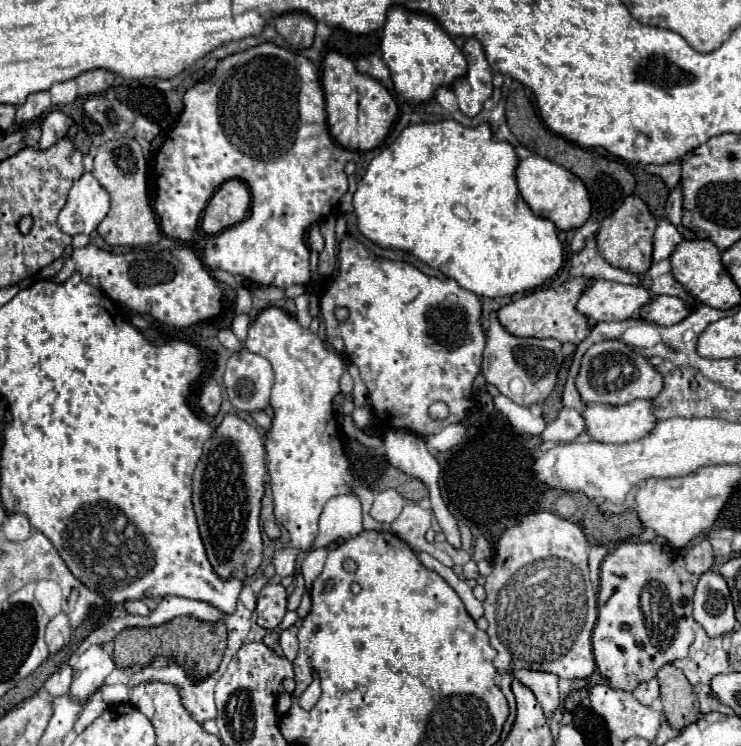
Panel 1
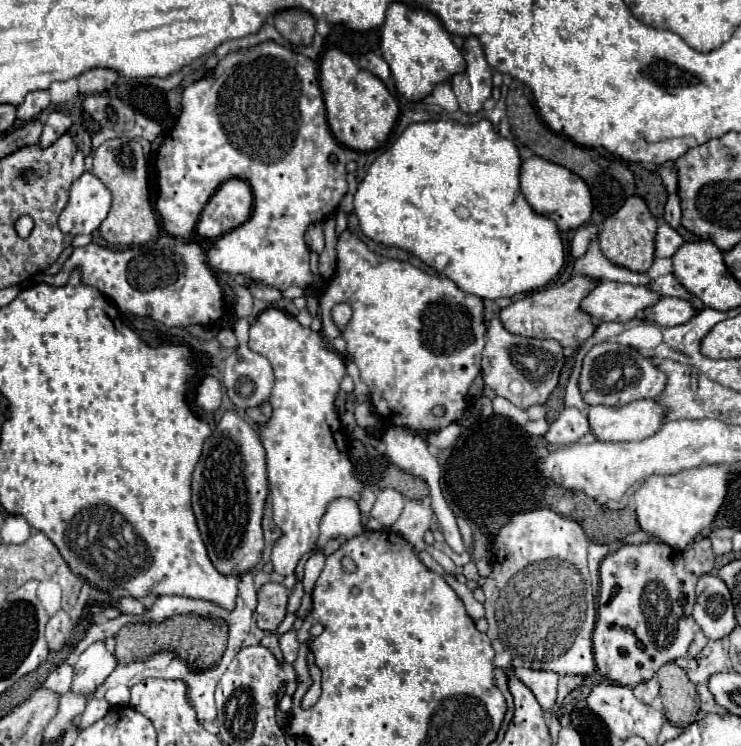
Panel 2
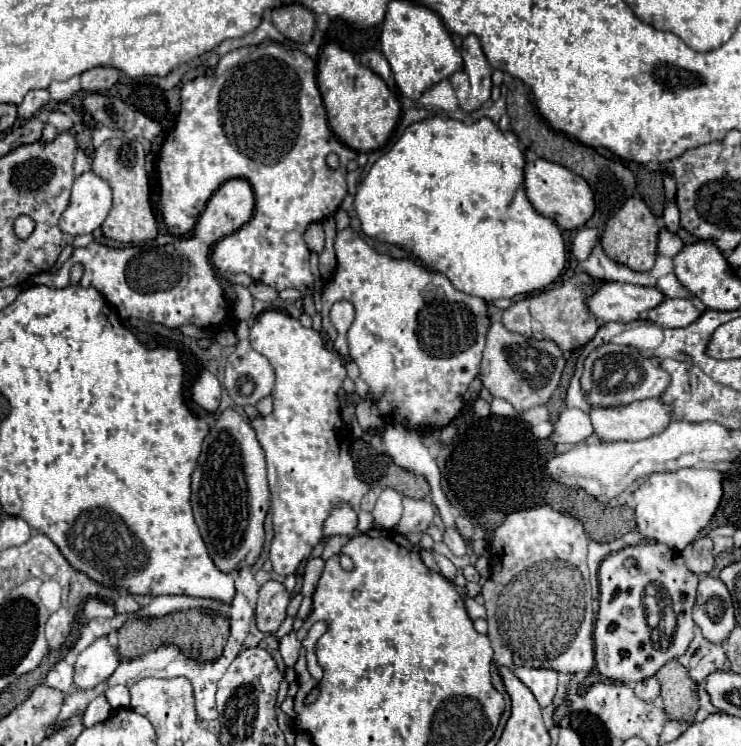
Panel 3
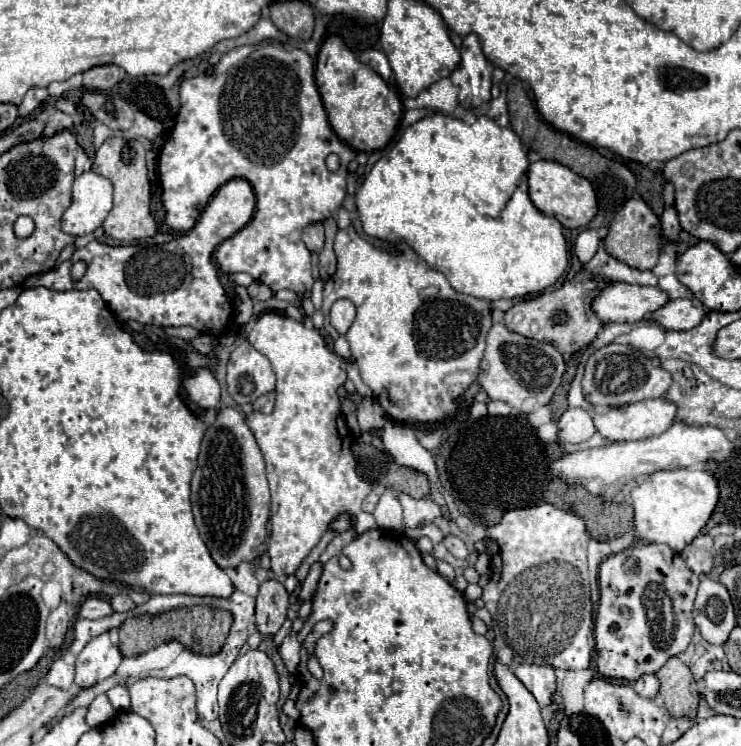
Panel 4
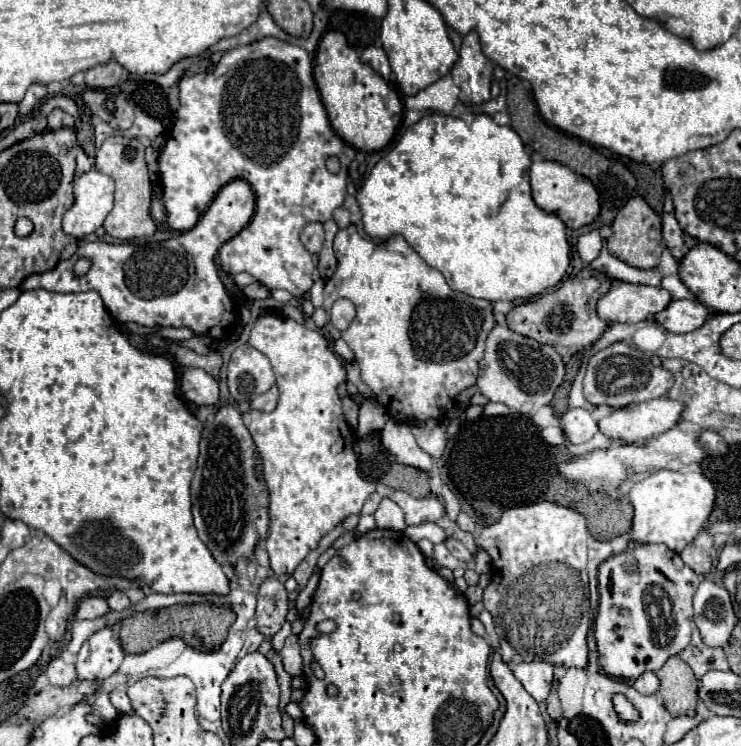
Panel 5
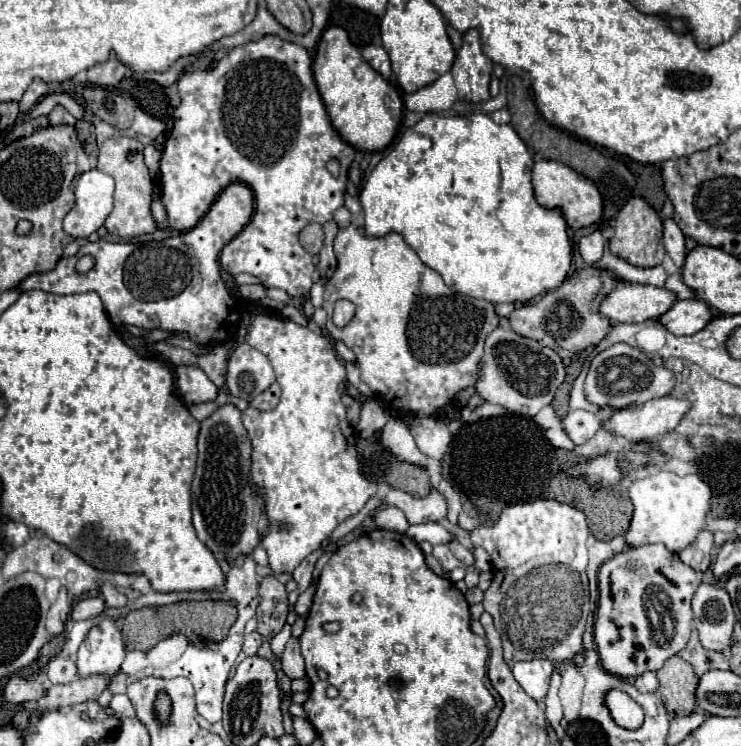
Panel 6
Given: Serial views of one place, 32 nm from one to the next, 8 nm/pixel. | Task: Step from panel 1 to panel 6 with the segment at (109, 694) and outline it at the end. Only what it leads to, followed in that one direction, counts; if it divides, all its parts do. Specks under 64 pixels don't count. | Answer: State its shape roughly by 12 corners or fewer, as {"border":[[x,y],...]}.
{"border":[[114,694],[110,706],[118,720],[136,714],[126,694]]}

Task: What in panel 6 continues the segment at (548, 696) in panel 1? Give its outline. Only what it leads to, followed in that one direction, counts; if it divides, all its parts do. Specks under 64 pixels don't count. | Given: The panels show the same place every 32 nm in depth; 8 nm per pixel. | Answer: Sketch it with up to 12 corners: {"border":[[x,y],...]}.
{"border":[[550,660],[512,664],[514,678],[536,702],[548,692]]}

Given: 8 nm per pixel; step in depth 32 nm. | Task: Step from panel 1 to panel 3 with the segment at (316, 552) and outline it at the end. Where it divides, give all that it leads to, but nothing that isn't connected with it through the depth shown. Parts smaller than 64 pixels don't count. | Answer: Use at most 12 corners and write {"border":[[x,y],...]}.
{"border":[[308,560],[302,580],[302,594],[312,596],[322,574],[324,560]]}

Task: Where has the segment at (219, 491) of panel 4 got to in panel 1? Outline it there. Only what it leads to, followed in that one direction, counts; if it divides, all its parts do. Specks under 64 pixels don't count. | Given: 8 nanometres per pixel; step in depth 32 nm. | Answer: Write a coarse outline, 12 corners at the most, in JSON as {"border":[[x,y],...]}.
{"border":[[228,414],[194,470],[206,558],[224,580],[262,562],[258,428]]}

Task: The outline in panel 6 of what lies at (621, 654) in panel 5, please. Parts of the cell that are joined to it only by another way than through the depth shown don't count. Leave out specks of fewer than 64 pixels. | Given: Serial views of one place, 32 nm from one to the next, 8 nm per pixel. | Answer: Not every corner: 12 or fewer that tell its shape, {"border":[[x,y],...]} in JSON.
{"border":[[664,544],[598,570],[604,670],[660,670],[702,576]]}

